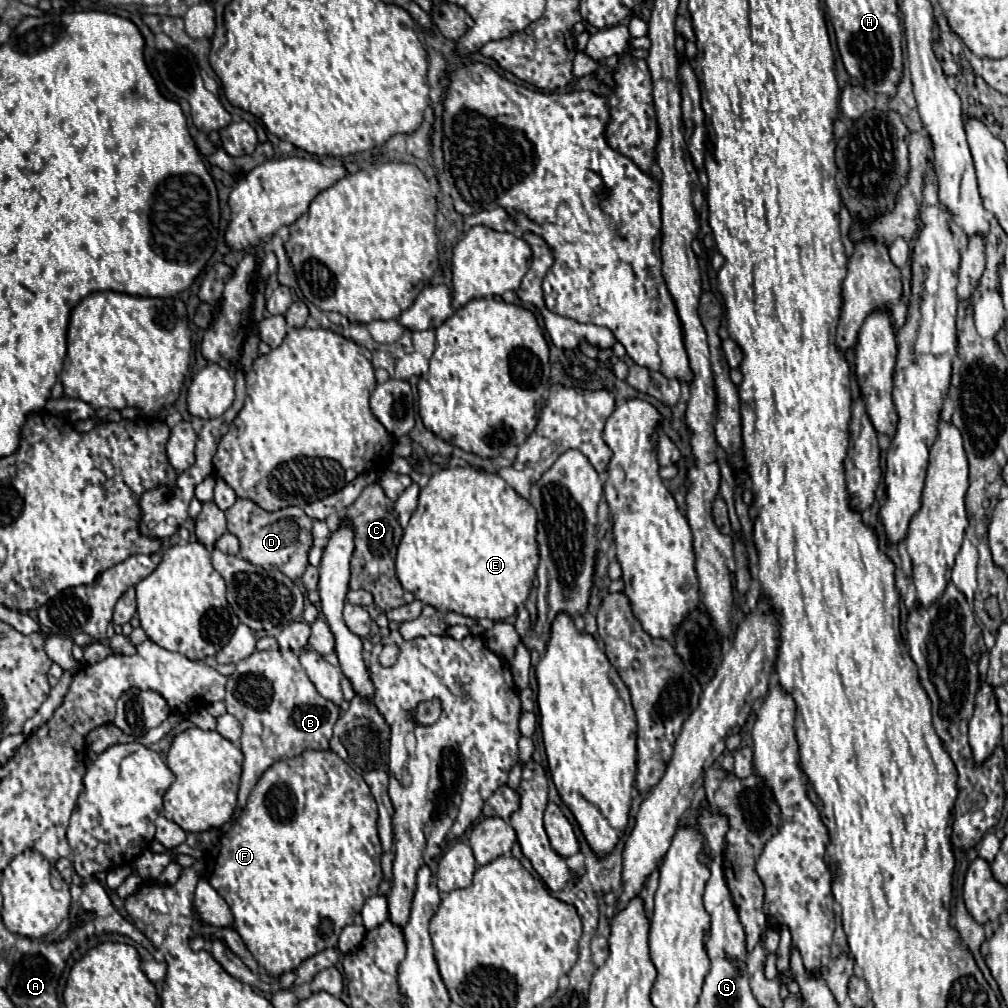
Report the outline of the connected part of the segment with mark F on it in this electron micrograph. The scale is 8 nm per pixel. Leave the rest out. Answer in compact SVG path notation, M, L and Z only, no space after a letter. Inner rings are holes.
M306 750L300 756L294 756L290 760L284 762L276 762L272 764L260 778L260 782L256 784L256 788L250 792L248 802L242 810L242 816L238 818L238 822L224 834L222 838L222 846L220 846L220 854L216 858L216 866L214 866L214 876L210 876L210 884L214 886L214 890L228 902L232 916L234 916L234 928L240 934L240 938L244 940L246 948L252 952L254 960L272 976L278 978L284 972L292 972L298 968L298 964L302 964L302 960L326 950L326 948L336 948L338 944L338 936L340 930L348 924L354 922L354 918L360 914L362 904L366 902L366 898L376 896L378 894L378 886L384 880L382 870L380 870L380 856L382 856L382 846L380 846L380 838L378 838L378 830L376 830L376 822L378 822L378 808L376 808L376 800L370 794L368 784L362 780L360 774L356 774L336 752L330 750Z

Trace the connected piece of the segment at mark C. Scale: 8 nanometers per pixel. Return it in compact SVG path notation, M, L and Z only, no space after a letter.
M370 484L362 490L358 500L342 514L342 520L350 520L354 524L354 576L350 578L350 590L368 590L374 596L374 604L382 610L392 610L402 604L404 588L396 576L396 548L402 538L402 526L394 516L394 502L384 494L378 484Z

